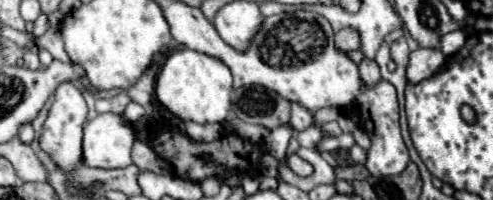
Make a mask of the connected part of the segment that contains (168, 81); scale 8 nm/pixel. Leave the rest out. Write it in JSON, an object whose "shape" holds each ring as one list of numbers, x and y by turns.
{"shape":[[191,49,169,53,155,79,157,99,179,119,195,123,223,123,229,115,231,91,233,91,233,77,229,67,217,57]]}

